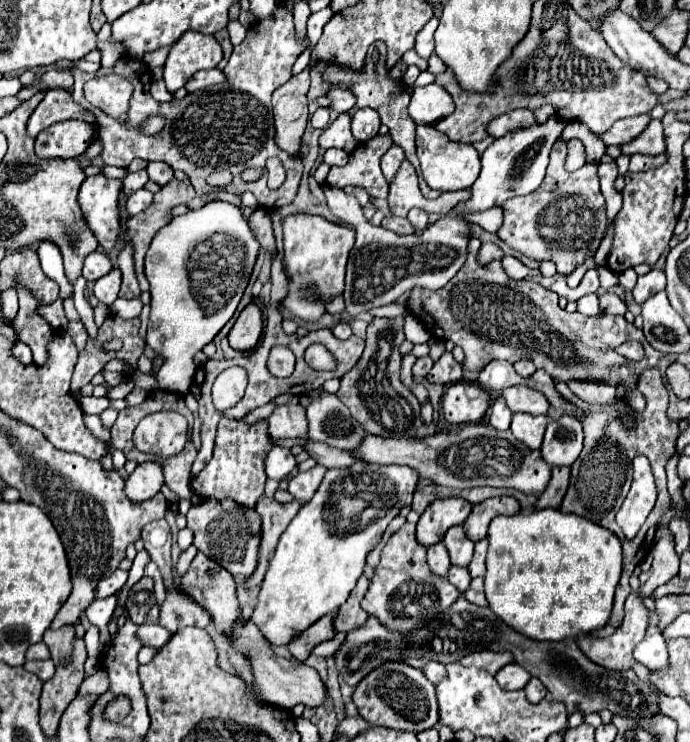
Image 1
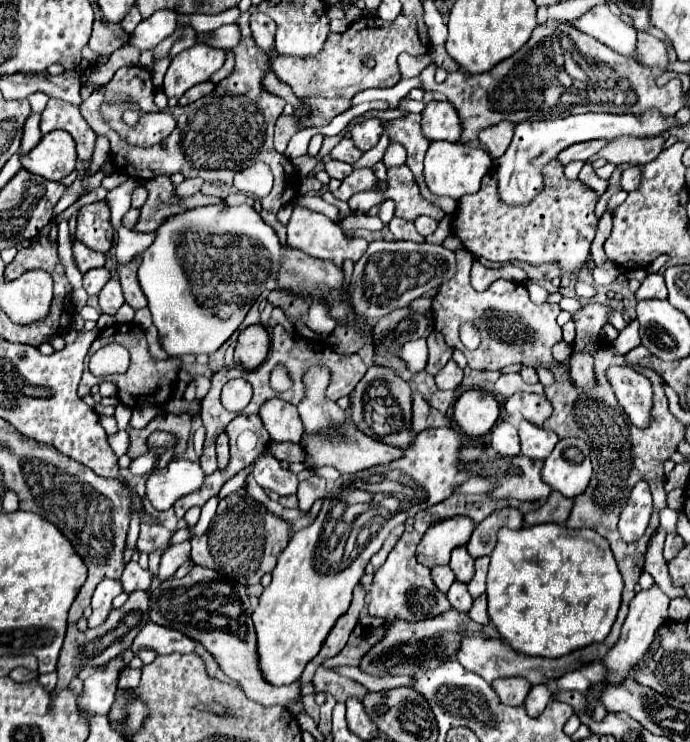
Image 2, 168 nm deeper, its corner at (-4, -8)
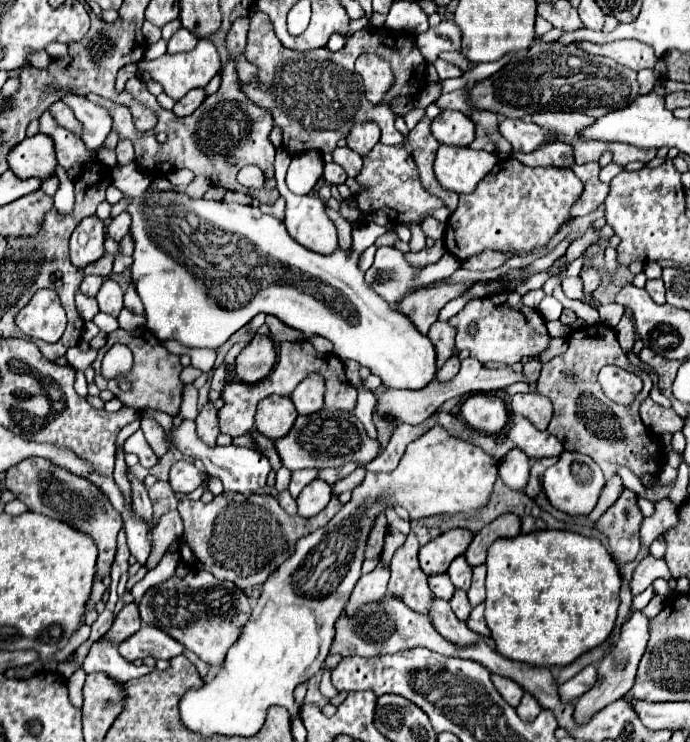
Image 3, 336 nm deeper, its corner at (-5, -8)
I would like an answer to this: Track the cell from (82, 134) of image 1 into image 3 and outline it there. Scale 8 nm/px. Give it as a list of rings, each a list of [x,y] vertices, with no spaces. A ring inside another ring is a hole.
[[[46,134],[24,138],[8,156],[8,166],[18,178],[40,178],[42,182],[56,174],[56,152],[54,140]]]

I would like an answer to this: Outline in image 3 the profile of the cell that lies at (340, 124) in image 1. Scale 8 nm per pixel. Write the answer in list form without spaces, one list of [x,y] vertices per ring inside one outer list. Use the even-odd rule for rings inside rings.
[[[348,146],[336,148],[332,152],[332,156],[334,156],[334,162],[340,164],[348,176],[358,176],[358,172],[362,170],[362,156],[356,154],[354,150],[350,150]]]

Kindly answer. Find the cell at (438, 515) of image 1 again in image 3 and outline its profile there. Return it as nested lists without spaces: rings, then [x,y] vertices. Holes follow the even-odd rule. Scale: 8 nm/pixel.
[[[448,528],[428,544],[424,544],[418,552],[420,568],[426,574],[440,574],[446,572],[450,562],[456,556],[462,556],[472,542],[474,532],[468,528]]]

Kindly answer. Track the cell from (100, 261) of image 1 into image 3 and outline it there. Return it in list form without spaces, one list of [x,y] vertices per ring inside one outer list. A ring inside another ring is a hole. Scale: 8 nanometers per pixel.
[[[84,276],[82,284],[80,284],[80,290],[86,296],[96,296],[98,290],[100,290],[100,286],[102,286],[102,282],[104,282],[104,278],[100,278],[100,276]]]

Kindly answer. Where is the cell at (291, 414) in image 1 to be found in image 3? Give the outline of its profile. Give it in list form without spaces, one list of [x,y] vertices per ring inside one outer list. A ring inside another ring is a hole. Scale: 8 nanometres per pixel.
[[[272,394],[258,404],[254,426],[260,434],[268,436],[270,440],[278,440],[286,436],[286,432],[290,432],[296,418],[298,412],[294,408],[294,402],[290,398]]]

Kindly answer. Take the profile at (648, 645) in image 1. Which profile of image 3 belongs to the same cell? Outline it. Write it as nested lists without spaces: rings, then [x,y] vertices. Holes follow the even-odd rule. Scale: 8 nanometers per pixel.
[[[586,666],[584,670],[580,670],[576,676],[572,676],[560,686],[560,698],[564,702],[572,702],[580,698],[582,694],[586,694],[594,686],[594,682],[596,682],[596,668]]]

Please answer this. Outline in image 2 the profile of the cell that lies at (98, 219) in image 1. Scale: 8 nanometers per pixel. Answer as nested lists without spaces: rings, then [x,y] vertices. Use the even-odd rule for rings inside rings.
[[[93,202],[79,210],[77,240],[97,252],[107,252],[113,244],[113,226],[105,202]]]

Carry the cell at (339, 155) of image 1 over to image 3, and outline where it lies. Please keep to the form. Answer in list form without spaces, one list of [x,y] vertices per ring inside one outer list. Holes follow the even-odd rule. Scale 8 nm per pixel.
[[[330,162],[324,166],[324,180],[328,184],[344,184],[346,182],[346,172],[342,166],[338,166],[336,162]]]

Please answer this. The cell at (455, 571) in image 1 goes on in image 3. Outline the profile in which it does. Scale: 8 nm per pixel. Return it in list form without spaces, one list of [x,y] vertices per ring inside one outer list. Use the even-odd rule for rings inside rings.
[[[456,590],[456,592],[454,592],[454,596],[452,596],[452,600],[450,600],[450,606],[452,606],[454,614],[456,614],[460,620],[466,620],[466,618],[470,616],[472,606],[470,606],[468,594],[466,594],[464,590]]]

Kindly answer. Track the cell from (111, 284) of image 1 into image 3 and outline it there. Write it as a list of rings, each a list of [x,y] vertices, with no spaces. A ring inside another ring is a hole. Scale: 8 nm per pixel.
[[[106,278],[104,284],[102,284],[102,288],[100,288],[100,292],[98,292],[98,296],[96,296],[96,300],[98,300],[98,306],[100,306],[102,312],[112,314],[116,318],[120,314],[120,310],[124,308],[122,296],[124,296],[122,288],[114,280]]]

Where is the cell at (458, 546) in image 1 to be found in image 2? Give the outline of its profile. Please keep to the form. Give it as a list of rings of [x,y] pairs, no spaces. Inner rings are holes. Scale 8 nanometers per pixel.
[[[455,548],[451,552],[451,562],[449,562],[451,570],[455,572],[457,580],[463,584],[469,584],[469,580],[473,578],[473,558],[467,554],[465,548]]]

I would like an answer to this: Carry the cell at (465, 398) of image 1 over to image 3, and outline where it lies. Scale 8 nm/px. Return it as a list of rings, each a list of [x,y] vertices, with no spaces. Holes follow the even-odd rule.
[[[484,392],[468,396],[460,408],[460,416],[470,428],[484,434],[498,434],[508,422],[508,412],[502,398]]]

